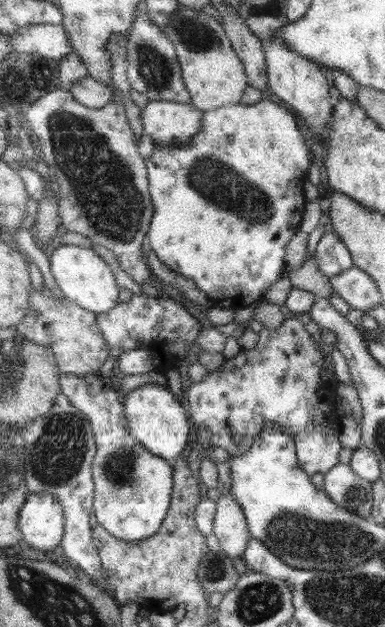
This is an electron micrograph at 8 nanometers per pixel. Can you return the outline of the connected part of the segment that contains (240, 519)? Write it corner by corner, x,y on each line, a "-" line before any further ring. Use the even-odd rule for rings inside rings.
223,490
217,501
215,533
222,551
242,559
251,541
251,531
243,507
230,490

